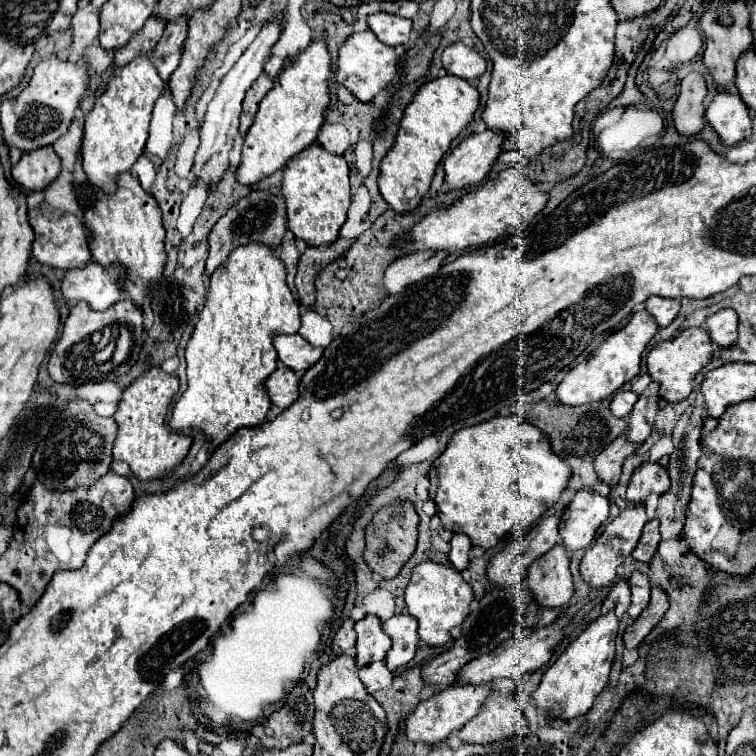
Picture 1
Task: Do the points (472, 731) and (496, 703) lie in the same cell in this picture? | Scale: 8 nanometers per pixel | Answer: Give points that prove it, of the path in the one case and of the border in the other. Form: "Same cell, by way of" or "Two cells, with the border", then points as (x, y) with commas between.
Same cell, by way of (483, 716)

